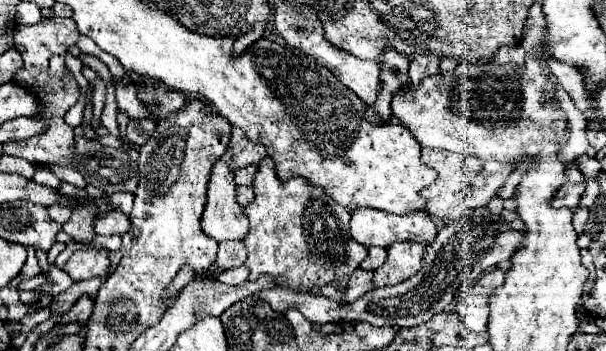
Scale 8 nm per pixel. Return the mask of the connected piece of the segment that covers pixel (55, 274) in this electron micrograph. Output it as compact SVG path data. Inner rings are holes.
M37 250L37 260L39 260L41 270L47 272L47 282L41 288L37 288L39 292L47 292L47 294L57 296L57 294L61 294L61 292L65 292L67 288L73 286L73 278L67 272L59 270L57 266L49 266L47 254L41 254L41 250Z

